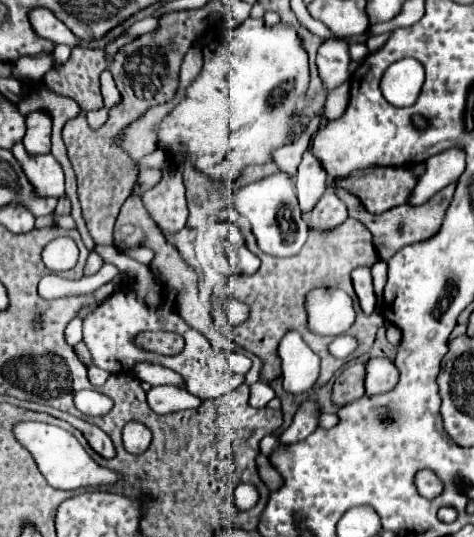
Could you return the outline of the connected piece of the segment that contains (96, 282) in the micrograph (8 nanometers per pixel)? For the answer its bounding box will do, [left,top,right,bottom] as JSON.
[38,264,120,300]

